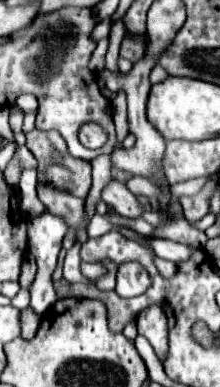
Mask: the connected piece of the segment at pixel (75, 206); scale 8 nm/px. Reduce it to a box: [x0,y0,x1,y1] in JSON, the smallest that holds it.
[38,182,84,228]

